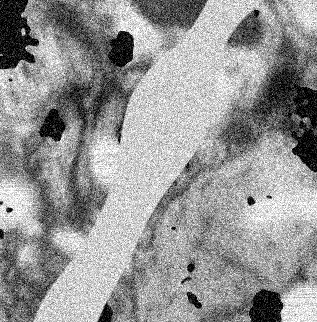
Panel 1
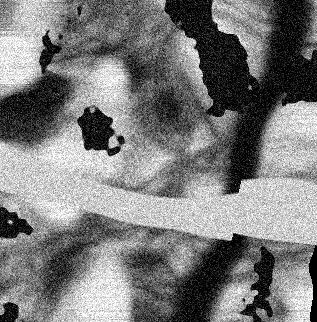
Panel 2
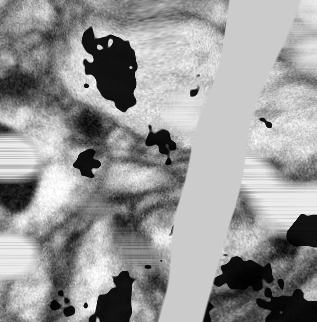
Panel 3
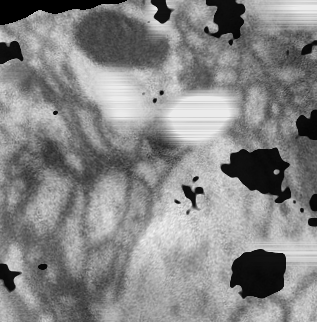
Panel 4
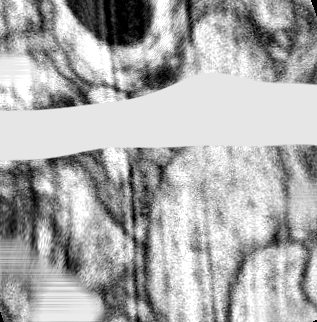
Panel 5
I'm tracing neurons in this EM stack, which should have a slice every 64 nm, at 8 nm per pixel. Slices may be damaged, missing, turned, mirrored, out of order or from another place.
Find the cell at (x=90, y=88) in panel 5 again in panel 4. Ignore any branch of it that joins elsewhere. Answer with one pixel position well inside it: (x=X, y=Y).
(x=105, y=206)

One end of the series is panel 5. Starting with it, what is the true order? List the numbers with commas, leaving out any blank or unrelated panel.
5, 3, 1, 4, 2

